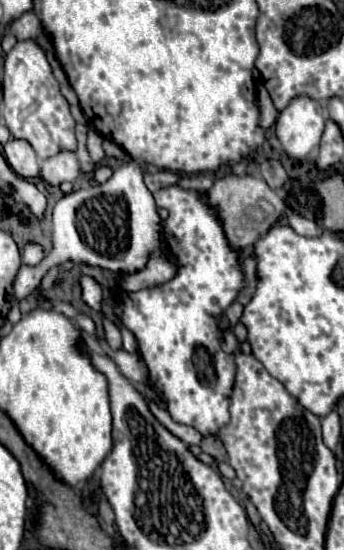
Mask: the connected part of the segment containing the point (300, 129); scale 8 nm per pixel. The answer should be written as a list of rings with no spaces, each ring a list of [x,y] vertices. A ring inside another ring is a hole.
[[[299,95],[279,113],[275,123],[277,139],[289,157],[305,159],[317,149],[325,129],[325,111],[319,101]]]

